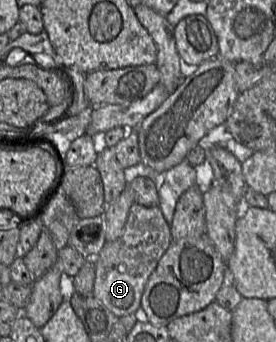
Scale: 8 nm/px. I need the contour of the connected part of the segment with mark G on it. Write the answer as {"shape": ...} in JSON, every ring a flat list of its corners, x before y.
{"shape":[[134,203,121,236,114,241,106,241,93,258,95,281,92,295,118,317,135,314,141,307,141,298,150,275,172,242,171,226,160,207]]}

